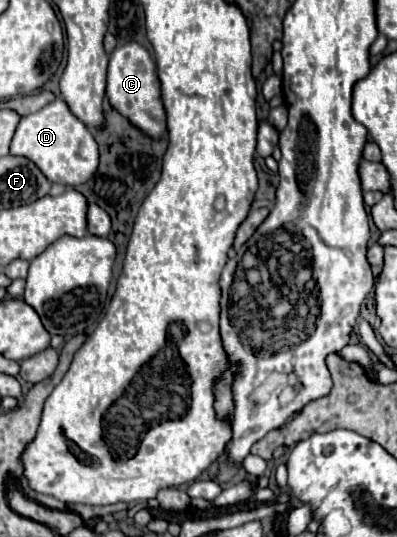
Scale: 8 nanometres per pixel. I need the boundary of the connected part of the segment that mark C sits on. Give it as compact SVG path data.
M136 41L116 47L112 51L110 63L108 63L106 97L110 99L110 105L114 109L118 109L124 117L128 117L138 129L142 129L150 137L160 137L166 131L166 113L164 113L164 107L160 101L156 65L154 65L150 53Z

